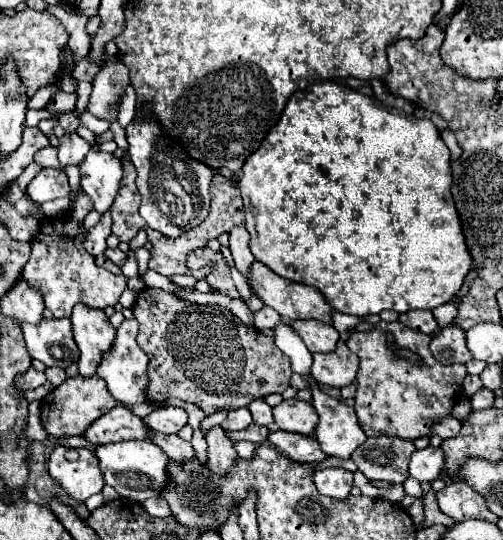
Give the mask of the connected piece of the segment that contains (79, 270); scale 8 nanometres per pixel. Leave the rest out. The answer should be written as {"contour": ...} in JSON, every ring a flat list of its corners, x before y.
{"contour":[[77,191,67,219,39,221,39,233,33,239,31,257,25,265,23,279,29,283,29,287,37,289,43,295,45,307,55,317,69,317,77,303,83,303,91,309,105,309,109,305,115,305,121,293,127,289,127,277,113,275,107,269,97,267,95,257,87,253,83,245,87,239,83,219,89,211,93,211,93,201,83,191]]}

